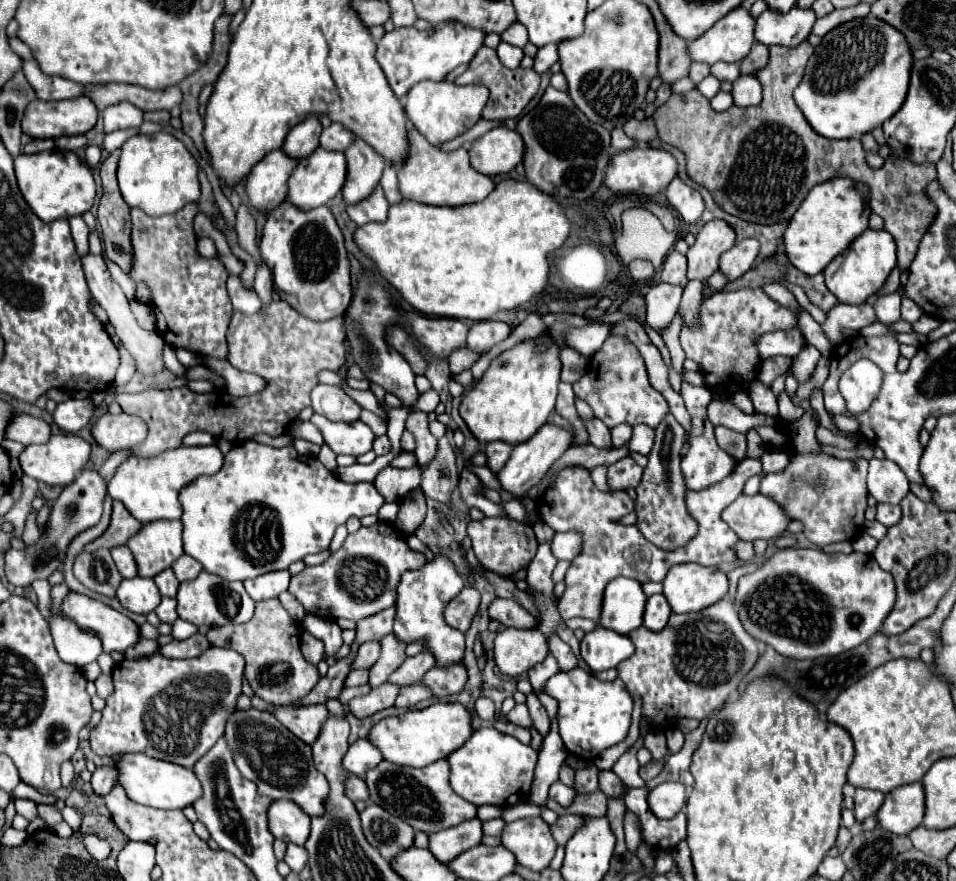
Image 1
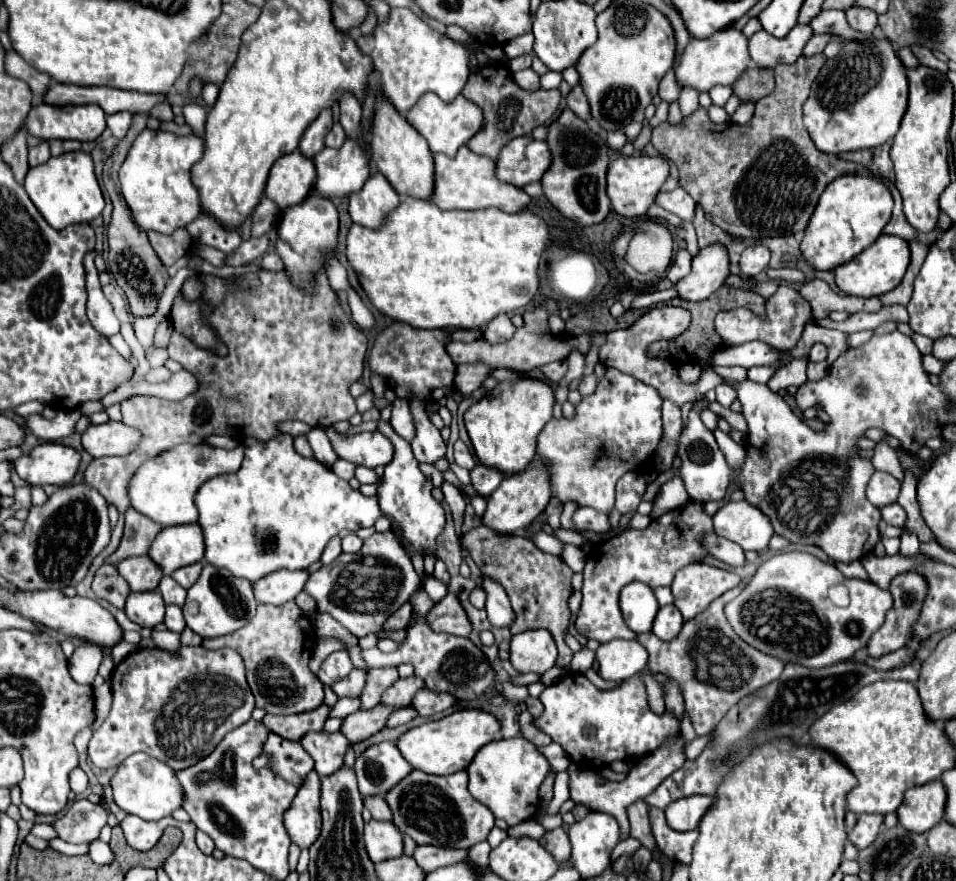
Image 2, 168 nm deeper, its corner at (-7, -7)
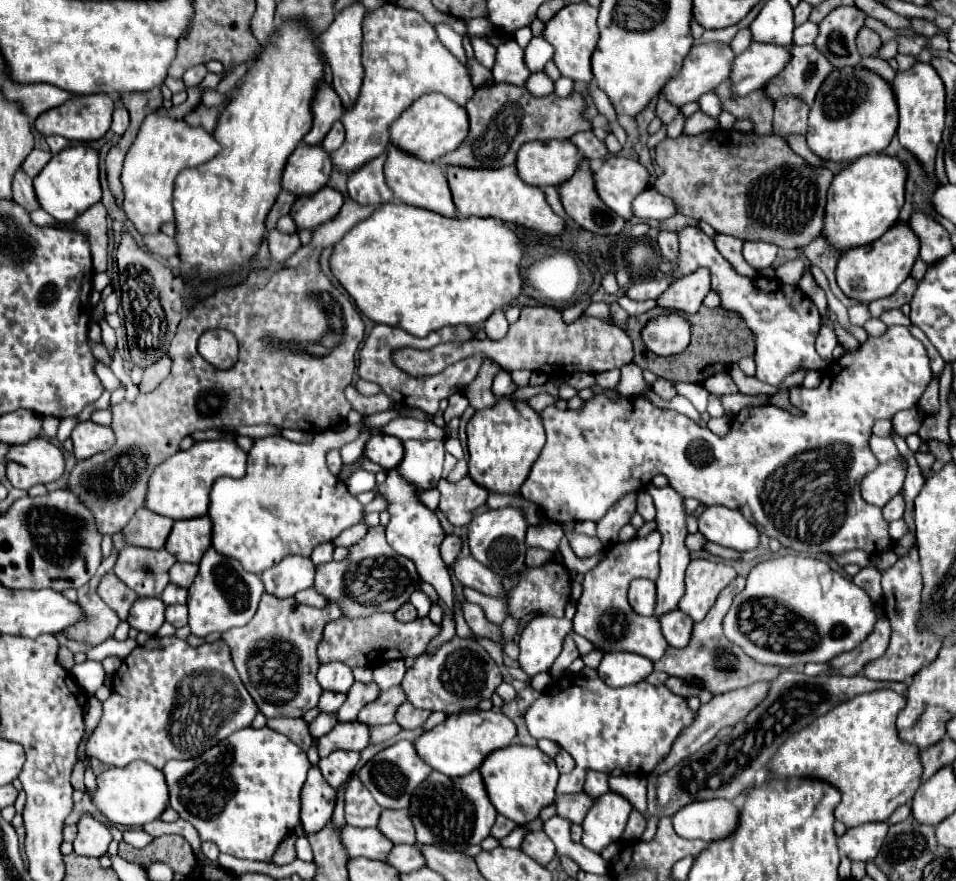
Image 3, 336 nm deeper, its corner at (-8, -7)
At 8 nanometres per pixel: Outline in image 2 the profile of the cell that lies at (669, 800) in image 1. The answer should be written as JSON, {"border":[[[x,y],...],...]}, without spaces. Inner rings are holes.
{"border":[[[707,795],[683,797],[665,809],[667,823],[671,829],[681,831],[681,833],[693,831],[699,827],[699,821],[711,809],[713,803],[715,803],[715,797],[707,797]]]}

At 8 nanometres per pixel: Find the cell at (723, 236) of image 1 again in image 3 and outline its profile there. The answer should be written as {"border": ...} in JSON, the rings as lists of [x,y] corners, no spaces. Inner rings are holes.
{"border":[[[696,269],[694,273],[676,279],[658,297],[658,305],[674,309],[674,311],[696,313],[710,289],[712,289],[710,271],[708,269]]]}

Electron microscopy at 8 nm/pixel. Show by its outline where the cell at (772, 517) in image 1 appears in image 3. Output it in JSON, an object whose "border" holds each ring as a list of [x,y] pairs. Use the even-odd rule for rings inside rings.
{"border":[[[712,505],[698,517],[698,529],[712,543],[730,547],[736,551],[756,549],[760,543],[760,531],[740,511],[732,511],[724,505]]]}

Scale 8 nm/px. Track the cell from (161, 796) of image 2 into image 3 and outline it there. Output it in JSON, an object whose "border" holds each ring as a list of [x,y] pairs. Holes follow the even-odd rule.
{"border":[[[134,761],[126,767],[108,767],[98,775],[98,789],[92,793],[98,811],[114,825],[142,827],[158,819],[168,807],[168,785],[164,773],[146,761]]]}

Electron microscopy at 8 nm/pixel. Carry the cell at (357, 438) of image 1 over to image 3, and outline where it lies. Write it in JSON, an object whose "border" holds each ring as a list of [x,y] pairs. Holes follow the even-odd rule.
{"border":[[[374,433],[364,447],[364,455],[378,463],[380,467],[384,467],[386,471],[394,469],[400,465],[400,461],[404,459],[404,447],[400,449],[400,439],[386,435],[386,433]]]}

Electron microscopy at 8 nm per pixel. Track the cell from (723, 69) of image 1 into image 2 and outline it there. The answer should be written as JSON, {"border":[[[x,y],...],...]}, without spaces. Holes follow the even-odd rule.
{"border":[[[717,85],[717,87],[713,87],[711,89],[711,101],[713,101],[713,105],[719,105],[719,107],[725,107],[725,103],[727,103],[727,99],[731,97],[731,87],[723,87],[723,85]]]}

